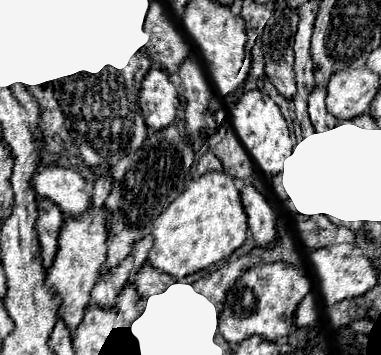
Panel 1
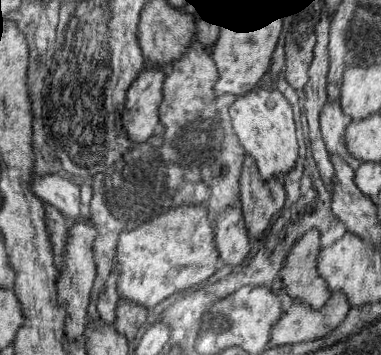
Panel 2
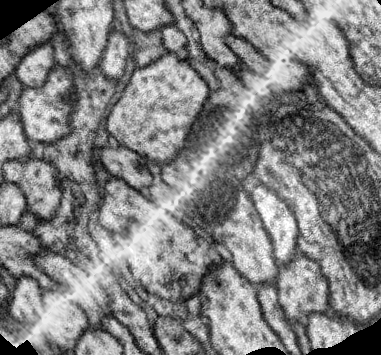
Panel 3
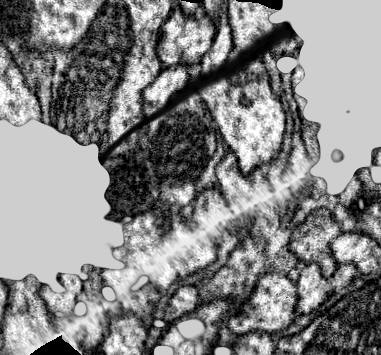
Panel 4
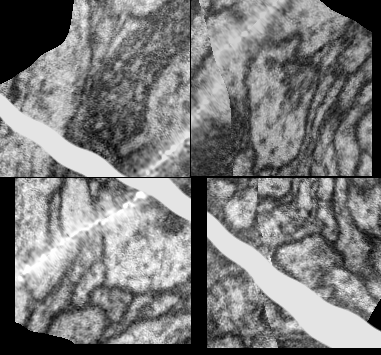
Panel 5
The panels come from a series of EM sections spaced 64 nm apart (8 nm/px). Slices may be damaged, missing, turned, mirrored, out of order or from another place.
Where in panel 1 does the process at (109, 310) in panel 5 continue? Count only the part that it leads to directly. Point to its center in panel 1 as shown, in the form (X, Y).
(152, 283)

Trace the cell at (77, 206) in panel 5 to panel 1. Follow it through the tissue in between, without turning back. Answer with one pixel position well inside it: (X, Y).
(64, 186)

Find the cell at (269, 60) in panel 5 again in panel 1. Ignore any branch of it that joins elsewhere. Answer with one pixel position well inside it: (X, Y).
(260, 131)

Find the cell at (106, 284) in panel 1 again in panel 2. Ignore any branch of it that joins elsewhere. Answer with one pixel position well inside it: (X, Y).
(137, 187)

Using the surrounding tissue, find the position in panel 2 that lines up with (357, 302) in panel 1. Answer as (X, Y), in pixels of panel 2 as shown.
(378, 310)

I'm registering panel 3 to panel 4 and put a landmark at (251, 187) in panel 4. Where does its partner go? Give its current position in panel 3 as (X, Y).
(121, 217)

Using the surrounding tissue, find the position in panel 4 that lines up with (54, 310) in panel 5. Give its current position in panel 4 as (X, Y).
(106, 339)

